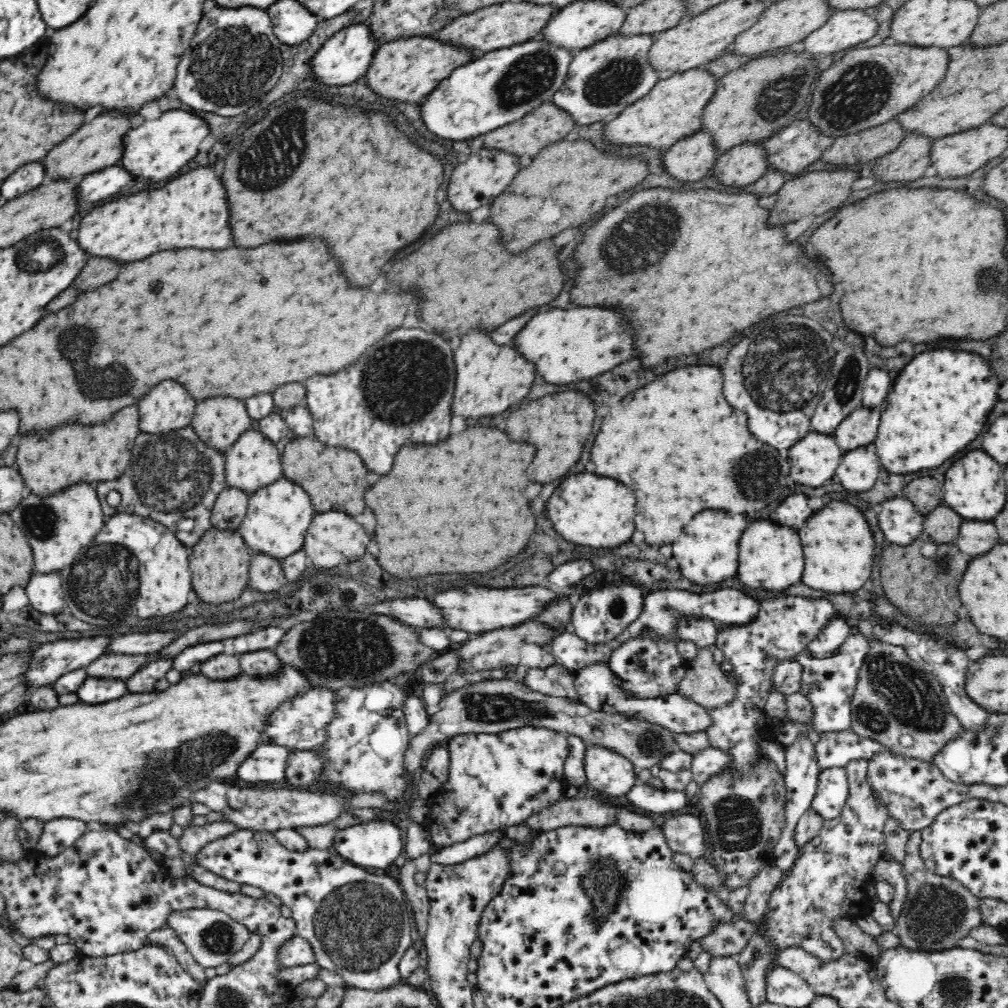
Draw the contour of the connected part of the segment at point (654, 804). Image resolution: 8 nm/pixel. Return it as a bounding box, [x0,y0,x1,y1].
[626,783,690,814]

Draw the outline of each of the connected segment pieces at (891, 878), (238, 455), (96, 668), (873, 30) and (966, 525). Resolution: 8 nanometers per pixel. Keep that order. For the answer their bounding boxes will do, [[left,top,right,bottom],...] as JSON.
[[871,856,907,922],[222,428,283,495],[84,652,150,678],[801,10,878,58],[956,522,1000,556]]

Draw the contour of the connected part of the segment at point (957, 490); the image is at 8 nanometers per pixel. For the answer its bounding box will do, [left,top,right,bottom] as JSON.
[944,450,1006,520]

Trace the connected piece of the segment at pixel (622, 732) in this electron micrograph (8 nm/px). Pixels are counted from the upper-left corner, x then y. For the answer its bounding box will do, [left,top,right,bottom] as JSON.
[402,679,676,776]

